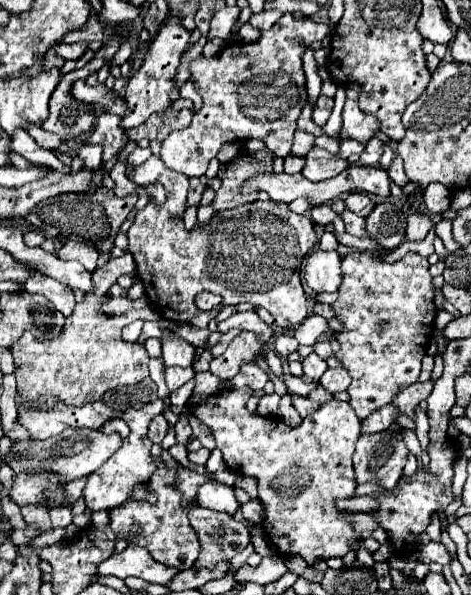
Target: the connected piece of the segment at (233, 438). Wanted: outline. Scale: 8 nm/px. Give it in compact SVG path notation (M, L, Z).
M232 388L222 394L214 394L194 406L192 414L206 424L216 440L216 448L222 452L224 462L230 470L236 470L258 480L258 498L266 508L266 520L262 522L266 536L282 554L300 554L308 564L314 564L316 558L344 556L350 552L350 544L358 540L358 534L352 528L352 512L340 510L336 498L354 498L356 492L356 474L352 468L354 442L360 434L360 418L354 414L350 402L330 400L322 404L314 414L302 420L300 426L292 428L276 416L252 414L244 406L244 394L252 394L246 388Z

